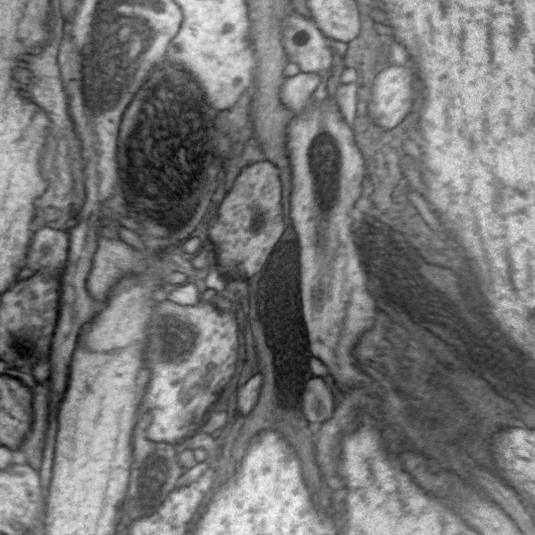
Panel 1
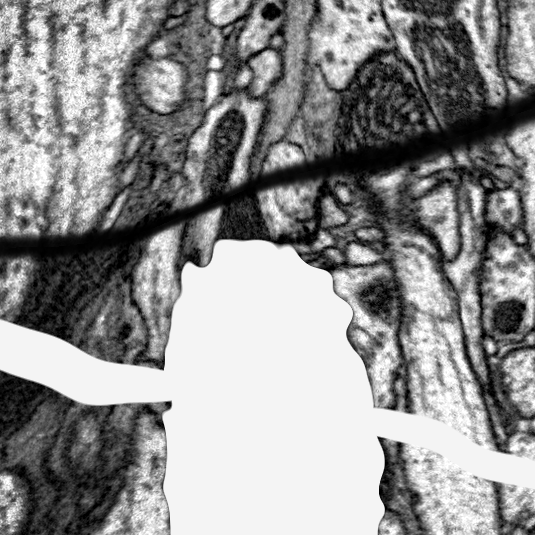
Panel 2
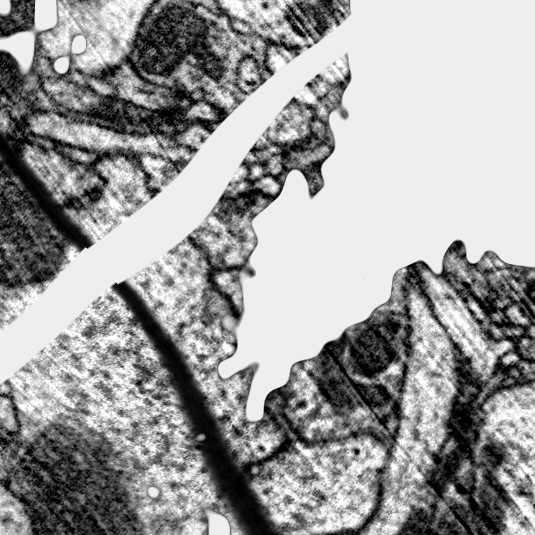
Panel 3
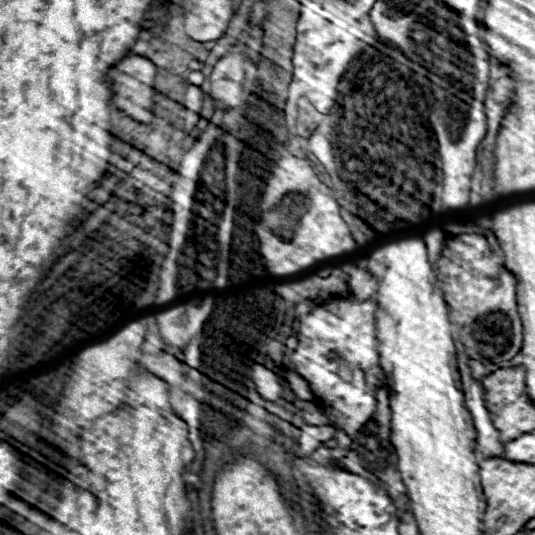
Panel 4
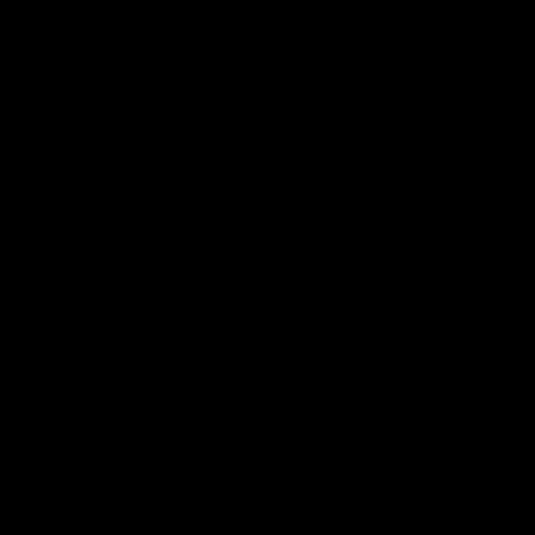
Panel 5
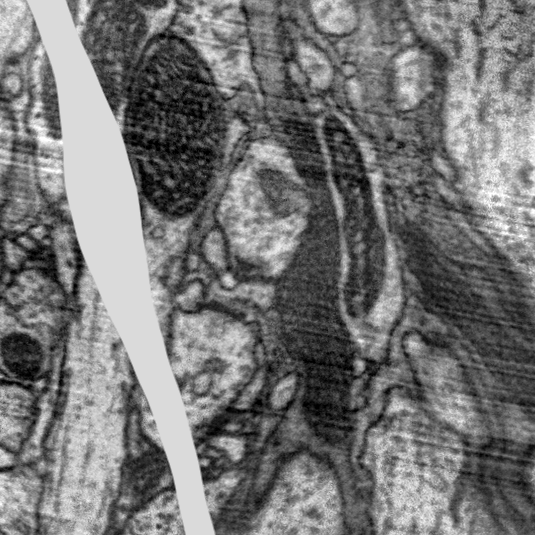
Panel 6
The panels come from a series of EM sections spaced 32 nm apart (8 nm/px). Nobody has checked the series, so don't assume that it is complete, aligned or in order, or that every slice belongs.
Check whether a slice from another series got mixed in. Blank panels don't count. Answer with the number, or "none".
3

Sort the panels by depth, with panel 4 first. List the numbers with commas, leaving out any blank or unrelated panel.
4, 6, 2, 1

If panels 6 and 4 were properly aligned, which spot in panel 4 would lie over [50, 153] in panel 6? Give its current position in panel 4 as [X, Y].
[459, 162]

